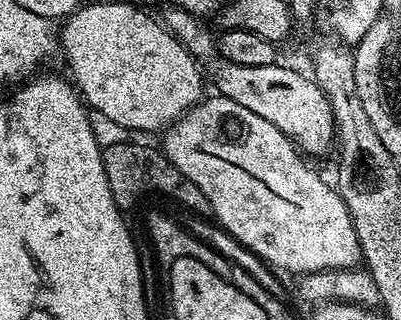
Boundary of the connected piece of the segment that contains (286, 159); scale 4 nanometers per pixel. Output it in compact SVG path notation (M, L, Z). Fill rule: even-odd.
M215 93L210 97L204 98L195 104L194 107L182 115L180 119L176 119L170 127L162 132L161 150L166 155L168 161L179 170L180 175L189 177L189 181L193 181L193 185L197 185L197 189L201 189L201 193L205 193L205 197L211 206L211 215L219 218L219 223L236 239L239 243L244 243L249 250L255 255L260 255L263 259L268 259L275 267L280 267L283 271L292 271L295 277L312 275L318 271L336 271L337 269L345 269L346 267L358 267L361 263L359 254L359 242L357 241L357 233L355 226L351 224L351 214L345 205L345 201L339 196L338 190L334 186L331 187L306 163L308 160L297 150L294 143L288 139L285 133L281 133L281 129L277 129L277 125L269 125L269 121L265 121L265 117L257 117L257 113L253 113L245 105L237 105L237 101L229 101L229 97Z

